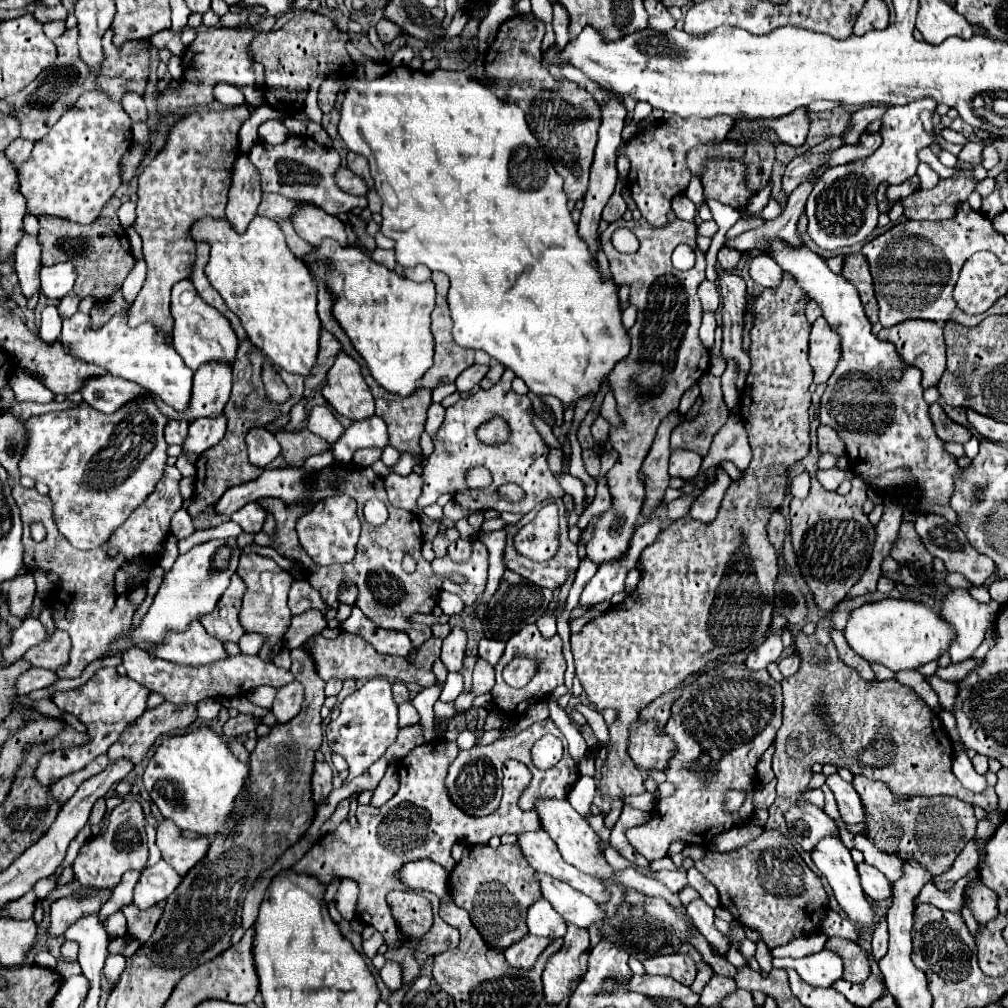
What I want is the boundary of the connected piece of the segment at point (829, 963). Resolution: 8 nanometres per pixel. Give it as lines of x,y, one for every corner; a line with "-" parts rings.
822,950
818,954
810,954
800,960
780,958
780,960
774,960
774,966
794,968
800,974
800,978
812,986
832,986
844,974
842,958
830,950

